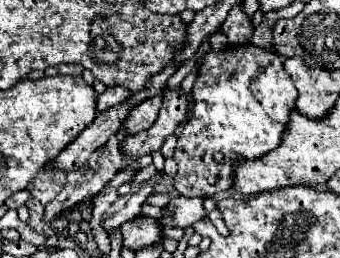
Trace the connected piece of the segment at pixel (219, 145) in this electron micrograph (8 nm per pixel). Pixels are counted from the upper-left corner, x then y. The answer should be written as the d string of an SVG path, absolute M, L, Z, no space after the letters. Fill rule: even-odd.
M255 45L243 47L225 47L219 51L209 51L199 67L195 85L193 85L193 117L187 121L179 133L175 147L175 163L179 167L175 179L175 189L183 197L213 197L231 187L233 165L239 159L257 159L273 151L281 143L281 133L289 119L289 111L295 107L297 89L291 77L285 73L281 57L269 53Z

